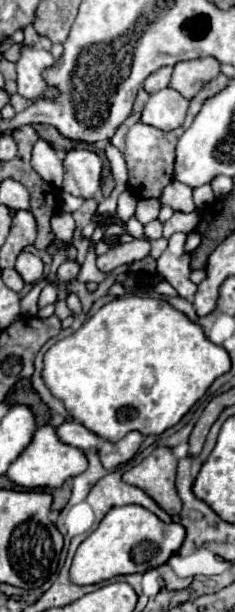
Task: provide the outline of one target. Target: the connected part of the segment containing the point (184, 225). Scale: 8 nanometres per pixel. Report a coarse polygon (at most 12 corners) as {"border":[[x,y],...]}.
{"border":[[200,211],[176,213],[164,223],[164,237],[176,231],[190,233],[200,221]]}

